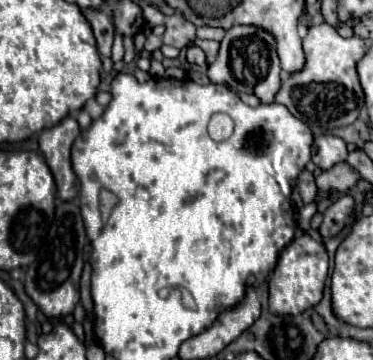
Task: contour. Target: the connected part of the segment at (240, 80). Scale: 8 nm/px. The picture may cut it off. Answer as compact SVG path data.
M236 25L228 29L220 43L218 59L208 67L208 79L218 85L228 85L234 91L256 95L262 103L274 103L274 95L280 89L280 61L274 37L252 25Z

